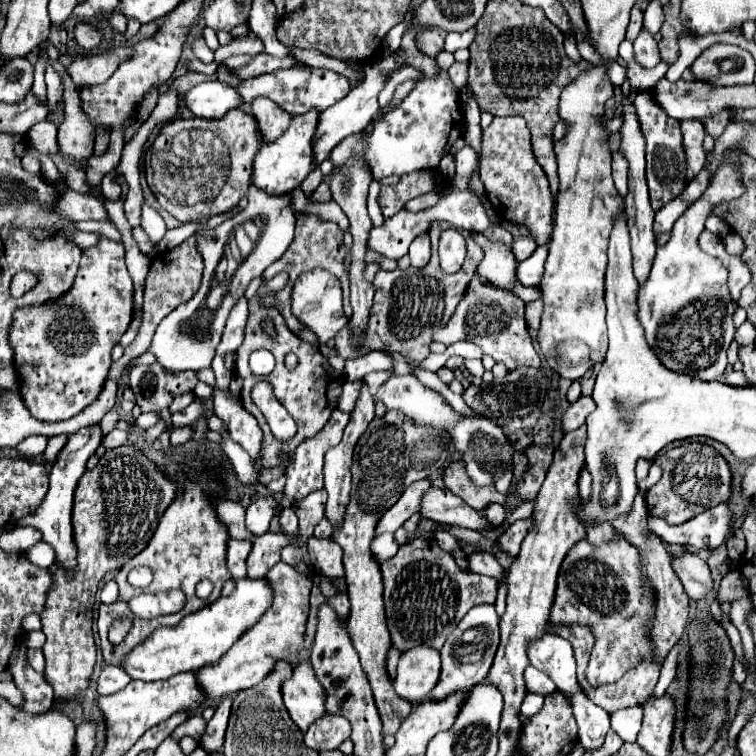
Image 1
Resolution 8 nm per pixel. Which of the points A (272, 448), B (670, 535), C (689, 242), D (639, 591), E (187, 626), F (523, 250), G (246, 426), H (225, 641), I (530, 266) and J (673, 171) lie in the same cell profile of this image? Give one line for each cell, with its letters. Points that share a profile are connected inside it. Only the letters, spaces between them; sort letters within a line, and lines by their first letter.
A
B
C
D
E H
F
G
I
J

